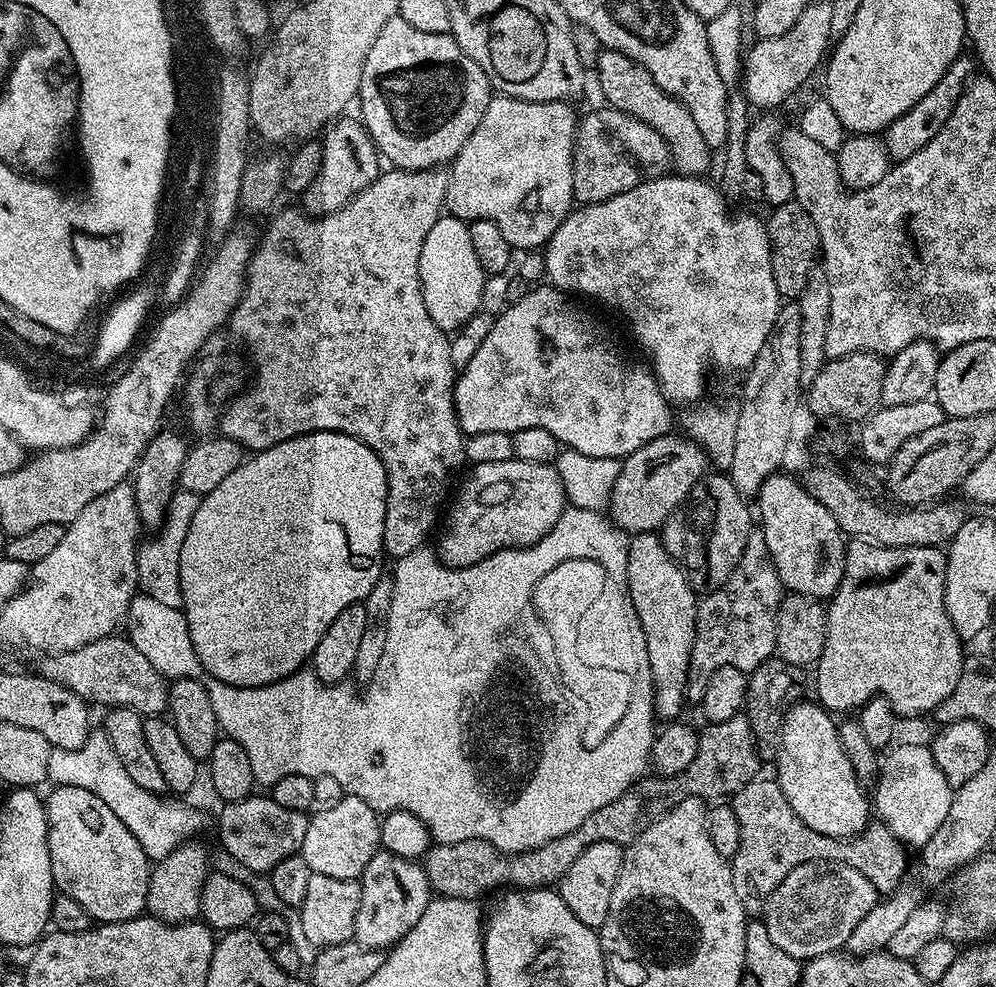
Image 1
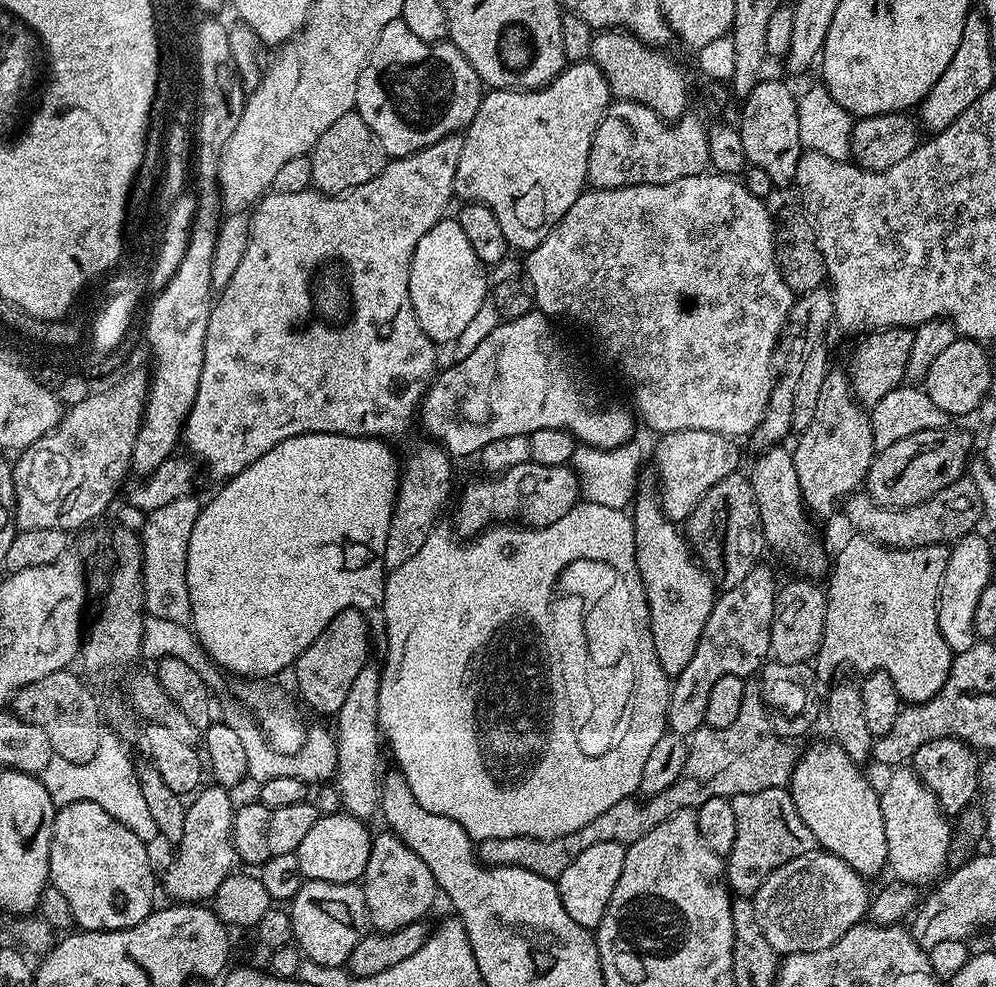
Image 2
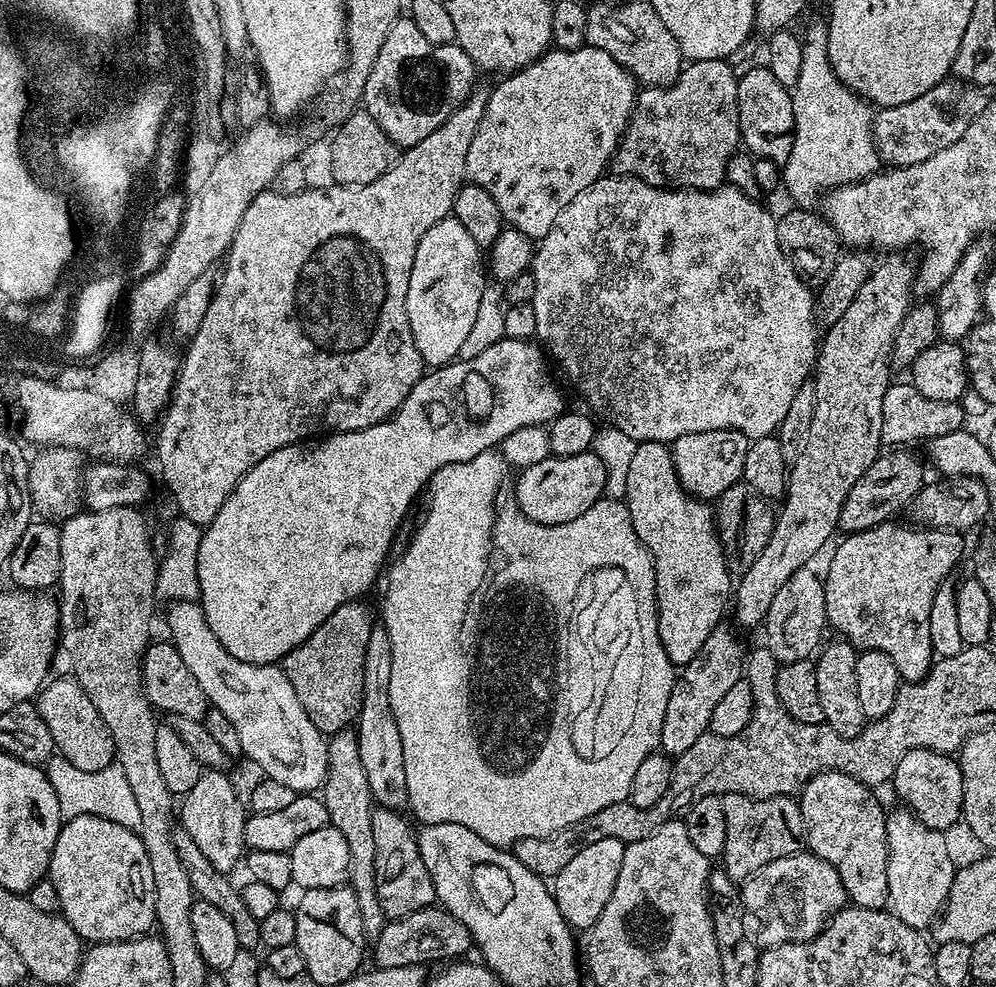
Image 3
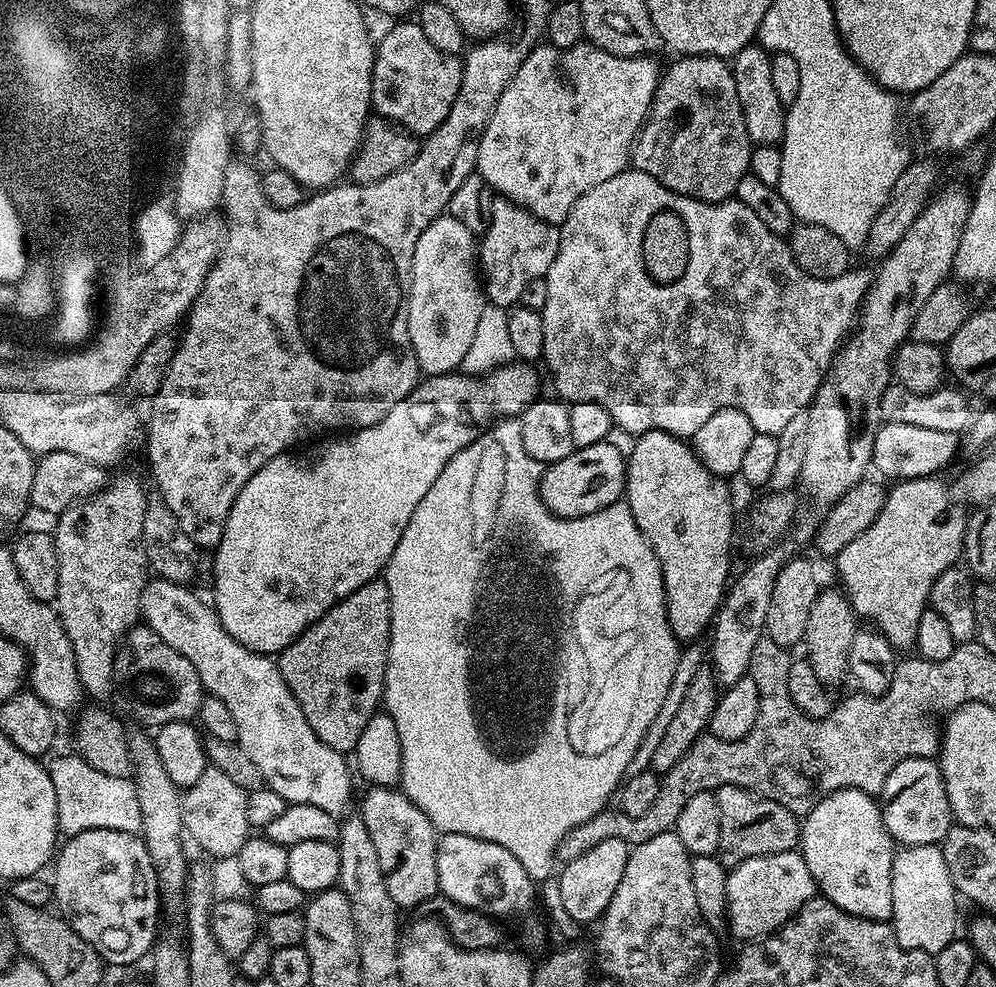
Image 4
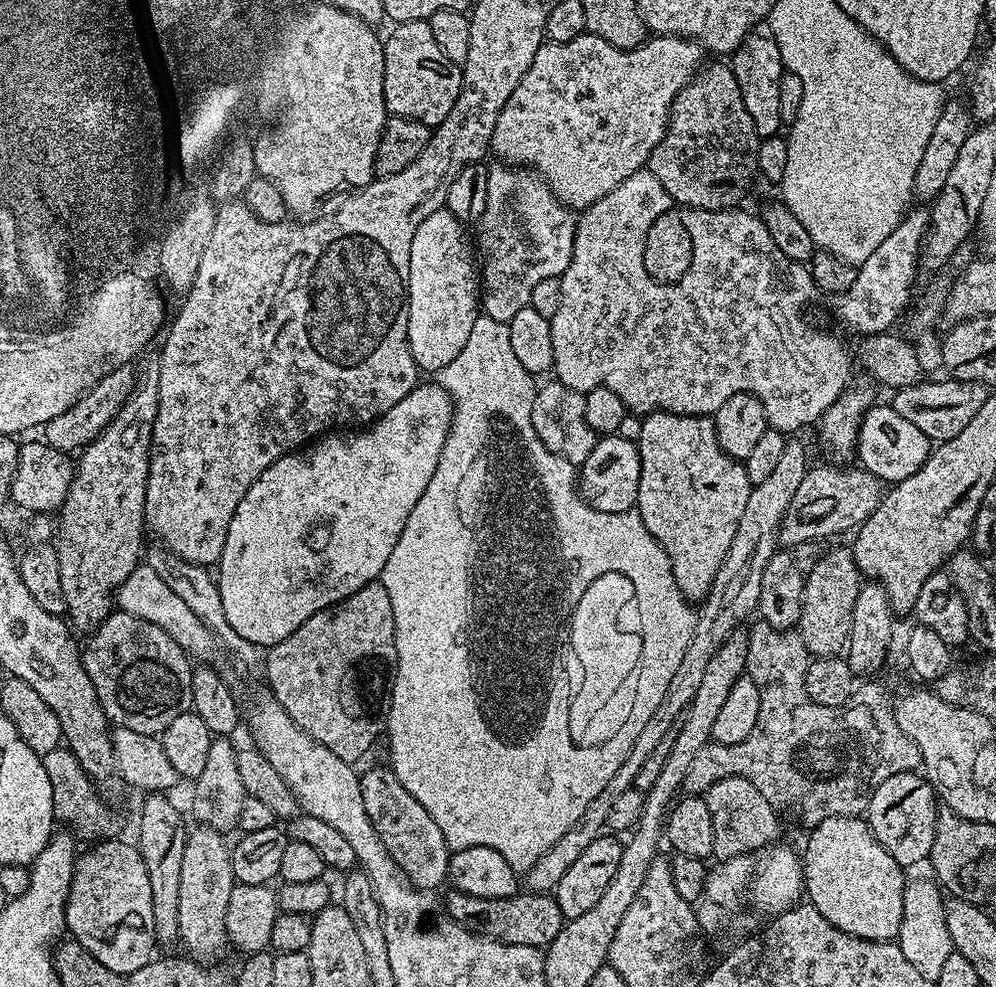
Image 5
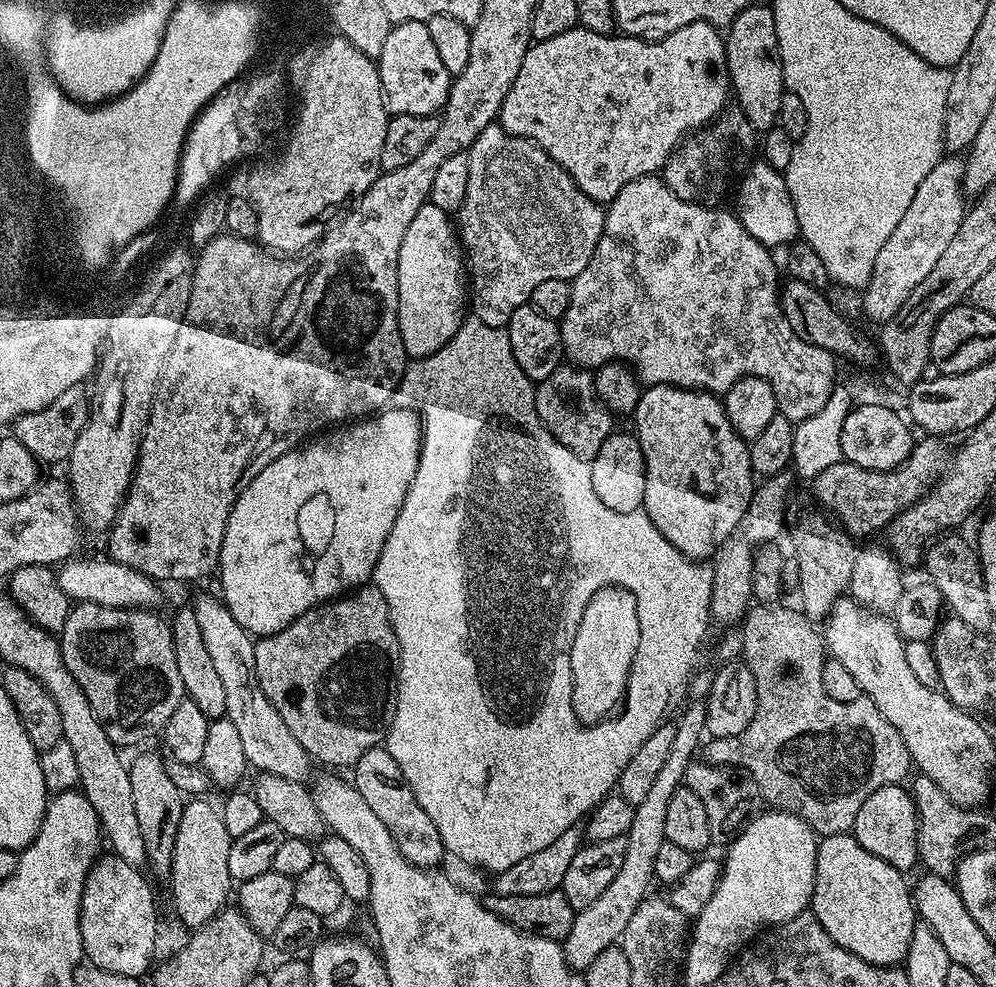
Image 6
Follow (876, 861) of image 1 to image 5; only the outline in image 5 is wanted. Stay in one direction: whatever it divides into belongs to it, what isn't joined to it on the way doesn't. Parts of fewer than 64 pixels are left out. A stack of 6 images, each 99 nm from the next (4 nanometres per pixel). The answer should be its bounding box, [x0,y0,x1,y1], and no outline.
[703,776,781,861]

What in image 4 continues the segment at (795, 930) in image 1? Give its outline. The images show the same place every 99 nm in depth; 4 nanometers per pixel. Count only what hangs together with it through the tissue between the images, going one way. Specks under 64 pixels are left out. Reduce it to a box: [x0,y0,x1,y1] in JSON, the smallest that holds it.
[726,851,818,942]

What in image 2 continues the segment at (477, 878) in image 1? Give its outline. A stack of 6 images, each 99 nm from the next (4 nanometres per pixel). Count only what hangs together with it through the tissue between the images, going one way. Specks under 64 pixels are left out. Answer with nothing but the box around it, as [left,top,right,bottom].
[478,679,798,882]

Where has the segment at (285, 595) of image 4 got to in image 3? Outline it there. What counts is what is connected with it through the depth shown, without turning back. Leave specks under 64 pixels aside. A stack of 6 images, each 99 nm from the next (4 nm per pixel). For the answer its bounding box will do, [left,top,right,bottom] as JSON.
[197,338,566,664]

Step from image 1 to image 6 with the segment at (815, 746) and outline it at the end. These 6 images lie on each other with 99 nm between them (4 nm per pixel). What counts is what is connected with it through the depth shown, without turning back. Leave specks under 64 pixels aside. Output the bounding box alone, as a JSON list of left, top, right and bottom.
[810,832,918,968]

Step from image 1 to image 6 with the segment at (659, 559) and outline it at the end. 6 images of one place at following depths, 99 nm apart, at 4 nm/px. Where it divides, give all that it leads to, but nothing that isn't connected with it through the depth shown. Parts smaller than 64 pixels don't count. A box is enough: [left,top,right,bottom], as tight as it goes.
[634,384,754,562]

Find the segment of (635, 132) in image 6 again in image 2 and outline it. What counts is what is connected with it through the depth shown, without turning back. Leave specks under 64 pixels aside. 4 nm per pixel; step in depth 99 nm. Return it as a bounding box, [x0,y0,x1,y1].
[454,59,612,249]

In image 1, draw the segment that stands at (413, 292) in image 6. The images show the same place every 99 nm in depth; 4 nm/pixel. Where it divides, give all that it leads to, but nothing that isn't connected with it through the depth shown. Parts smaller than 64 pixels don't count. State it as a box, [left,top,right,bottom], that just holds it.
[418,214,486,334]

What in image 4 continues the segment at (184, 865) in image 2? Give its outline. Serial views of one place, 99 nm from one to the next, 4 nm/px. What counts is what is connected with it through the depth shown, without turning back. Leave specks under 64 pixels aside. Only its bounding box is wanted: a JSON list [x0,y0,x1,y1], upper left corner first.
[182,767,250,858]

